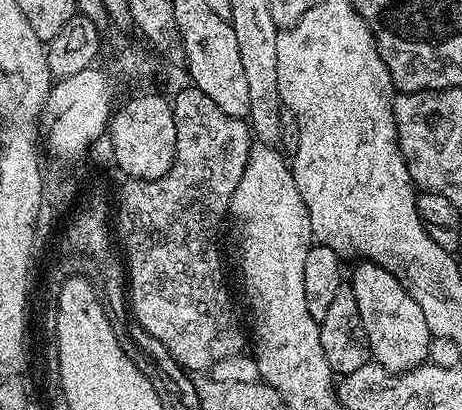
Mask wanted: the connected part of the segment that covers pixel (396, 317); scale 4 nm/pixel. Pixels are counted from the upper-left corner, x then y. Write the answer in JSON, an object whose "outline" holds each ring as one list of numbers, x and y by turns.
{"outline":[[367,261,357,264,352,271,350,286,354,301,358,301,358,314,362,317,362,329,366,329,372,359,387,371,409,371,420,366,428,358,433,333,426,325,422,309,418,309,418,301,406,293,398,277,385,267]]}

